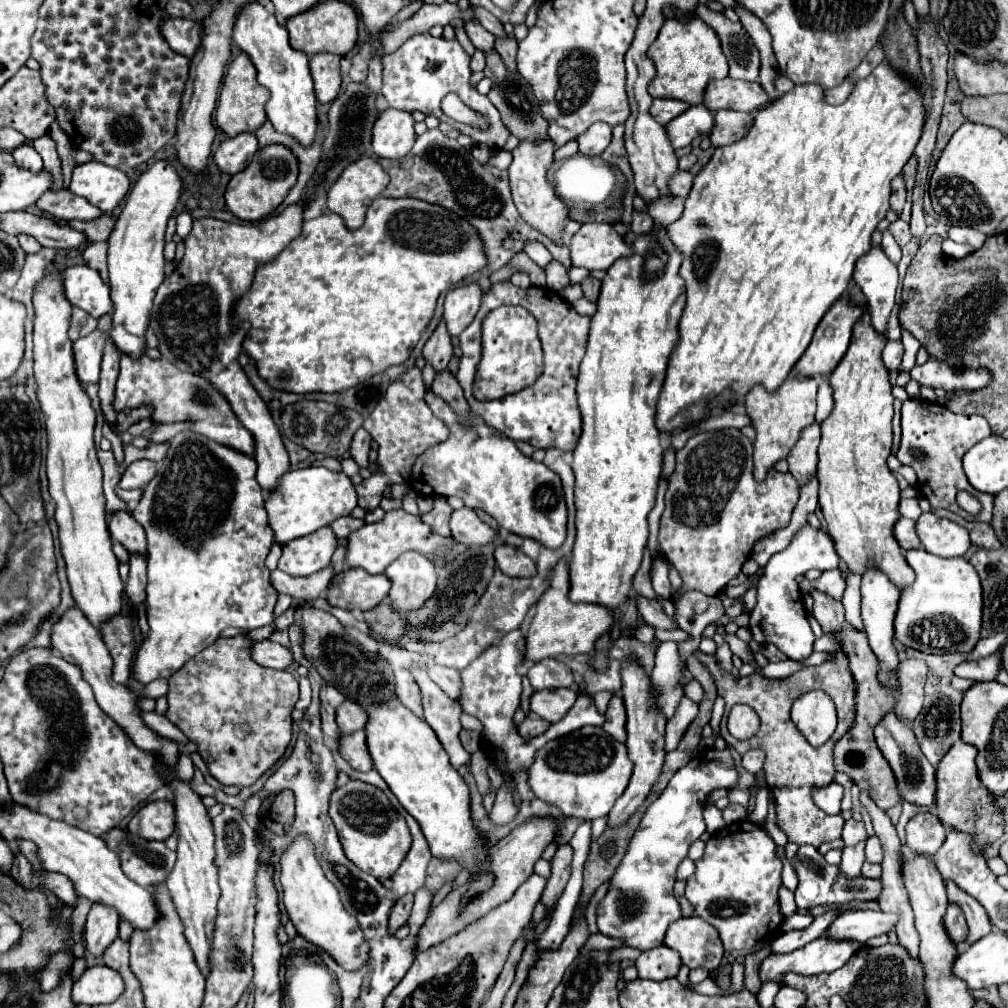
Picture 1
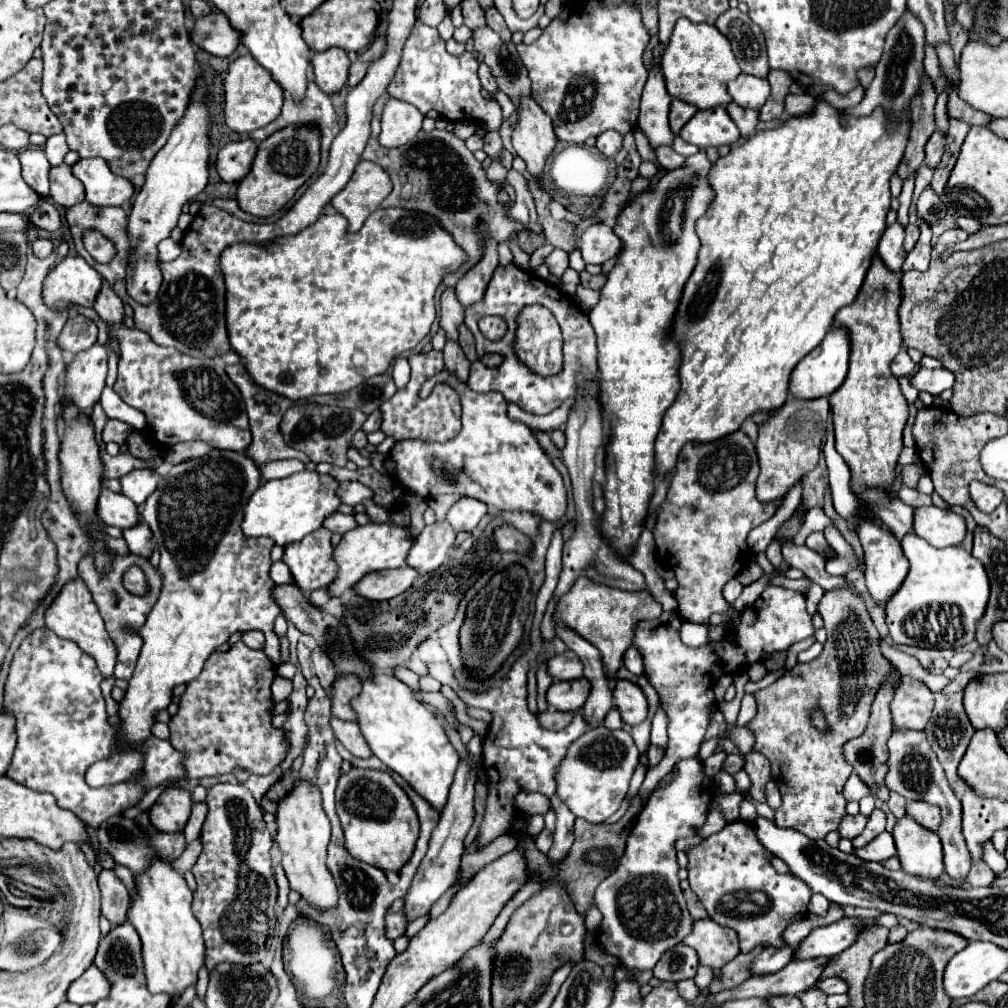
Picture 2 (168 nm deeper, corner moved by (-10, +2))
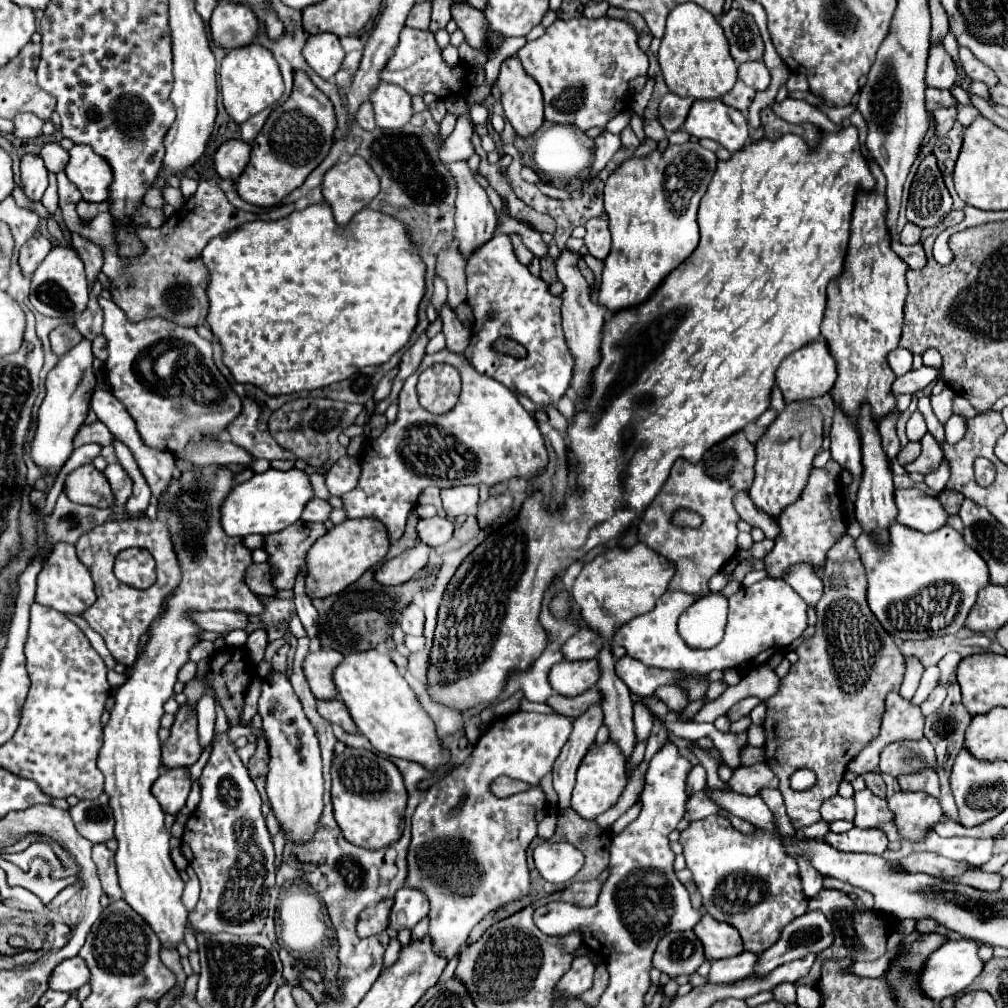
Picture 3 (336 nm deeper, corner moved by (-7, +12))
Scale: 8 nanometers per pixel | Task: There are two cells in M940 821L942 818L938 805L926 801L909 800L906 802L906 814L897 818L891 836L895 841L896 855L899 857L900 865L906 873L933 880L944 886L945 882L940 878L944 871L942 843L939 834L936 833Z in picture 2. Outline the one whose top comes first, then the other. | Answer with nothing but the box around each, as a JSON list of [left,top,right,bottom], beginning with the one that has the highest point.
[[906,801,941,831],[891,815,944,886]]

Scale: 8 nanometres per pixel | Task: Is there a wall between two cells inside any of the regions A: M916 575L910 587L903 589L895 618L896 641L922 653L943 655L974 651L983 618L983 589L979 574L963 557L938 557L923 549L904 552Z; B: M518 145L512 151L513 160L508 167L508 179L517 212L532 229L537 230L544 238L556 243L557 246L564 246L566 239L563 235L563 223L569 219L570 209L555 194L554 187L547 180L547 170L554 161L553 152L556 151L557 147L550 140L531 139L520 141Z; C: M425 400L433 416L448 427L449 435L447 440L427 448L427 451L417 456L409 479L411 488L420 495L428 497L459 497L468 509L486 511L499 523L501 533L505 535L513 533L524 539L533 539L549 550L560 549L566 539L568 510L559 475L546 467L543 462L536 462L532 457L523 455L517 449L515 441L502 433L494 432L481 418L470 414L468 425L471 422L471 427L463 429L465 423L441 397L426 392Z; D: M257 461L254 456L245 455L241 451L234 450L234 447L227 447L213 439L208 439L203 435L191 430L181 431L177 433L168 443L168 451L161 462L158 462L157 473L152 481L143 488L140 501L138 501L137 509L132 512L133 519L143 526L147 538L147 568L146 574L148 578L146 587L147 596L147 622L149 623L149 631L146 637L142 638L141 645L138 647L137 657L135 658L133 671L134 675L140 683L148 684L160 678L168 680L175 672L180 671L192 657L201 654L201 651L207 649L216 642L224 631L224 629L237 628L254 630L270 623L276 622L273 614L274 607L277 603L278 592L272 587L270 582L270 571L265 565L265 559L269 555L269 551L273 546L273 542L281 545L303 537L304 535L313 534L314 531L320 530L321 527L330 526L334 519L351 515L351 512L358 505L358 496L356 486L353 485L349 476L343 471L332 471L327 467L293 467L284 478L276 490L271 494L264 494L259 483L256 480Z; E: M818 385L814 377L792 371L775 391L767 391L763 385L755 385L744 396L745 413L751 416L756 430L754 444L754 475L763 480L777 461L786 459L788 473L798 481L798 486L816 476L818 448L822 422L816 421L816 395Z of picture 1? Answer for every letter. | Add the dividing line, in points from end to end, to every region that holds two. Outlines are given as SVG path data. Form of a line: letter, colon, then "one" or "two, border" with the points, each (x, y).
A: one
B: one
C: one
D: two, border (267, 495), (264, 507), (274, 541)
E: two, border (815, 419), (800, 431), (796, 441), (788, 450), (786, 458)

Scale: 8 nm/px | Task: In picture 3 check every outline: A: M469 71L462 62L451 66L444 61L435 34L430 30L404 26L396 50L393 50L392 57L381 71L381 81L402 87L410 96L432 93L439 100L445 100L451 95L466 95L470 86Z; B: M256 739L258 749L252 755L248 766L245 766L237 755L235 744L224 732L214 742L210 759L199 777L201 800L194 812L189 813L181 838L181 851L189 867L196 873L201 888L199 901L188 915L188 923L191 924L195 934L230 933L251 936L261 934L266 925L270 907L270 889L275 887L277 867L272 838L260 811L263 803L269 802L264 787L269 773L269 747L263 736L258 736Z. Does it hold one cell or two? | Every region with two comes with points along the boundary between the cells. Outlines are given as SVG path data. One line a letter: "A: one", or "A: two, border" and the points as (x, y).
A: one
B: two, border (247, 766), (248, 775), (263, 802)

